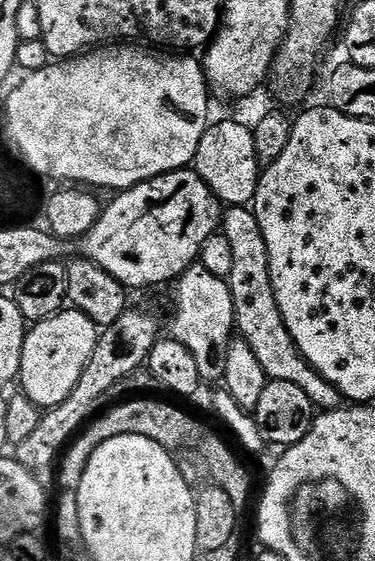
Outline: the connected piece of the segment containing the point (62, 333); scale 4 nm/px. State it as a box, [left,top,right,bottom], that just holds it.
[18,306,101,410]

